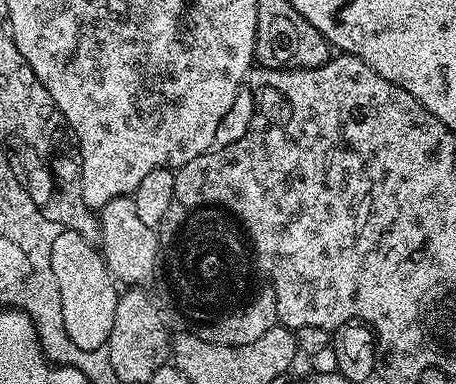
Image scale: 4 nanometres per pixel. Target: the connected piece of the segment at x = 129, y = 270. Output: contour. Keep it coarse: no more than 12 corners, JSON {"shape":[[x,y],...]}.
{"shape":[[115,198],[99,210],[99,249],[128,288],[151,280],[162,254],[157,231]]}

